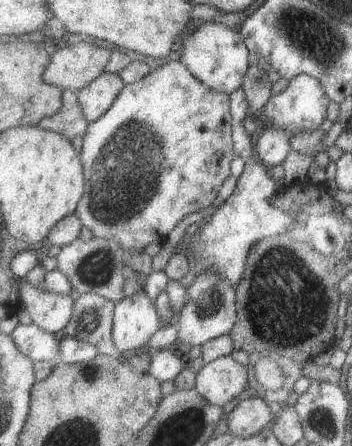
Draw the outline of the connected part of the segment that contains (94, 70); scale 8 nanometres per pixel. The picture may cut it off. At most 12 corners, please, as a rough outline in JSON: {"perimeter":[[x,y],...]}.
{"perimeter":[[91,41],[51,57],[44,79],[79,92],[106,71],[112,52]]}

